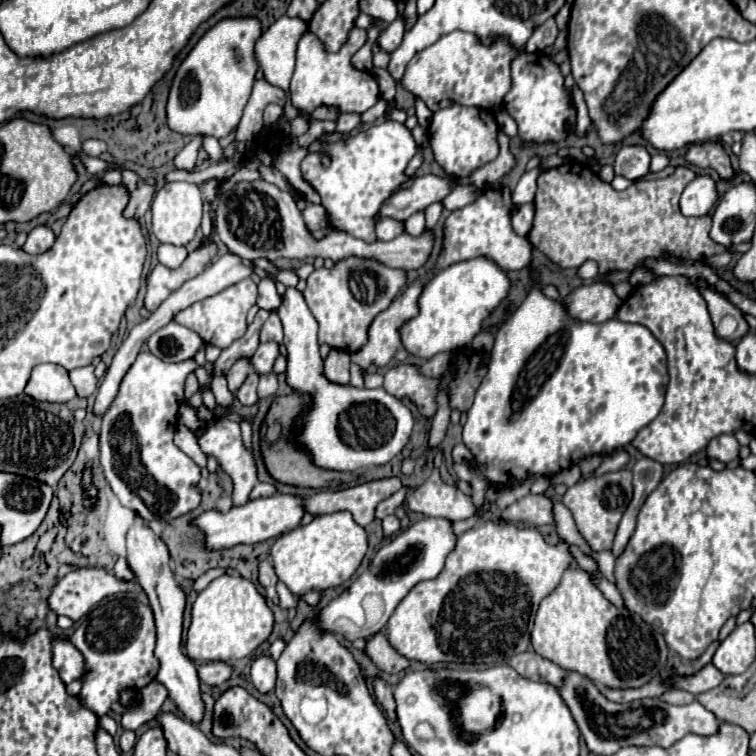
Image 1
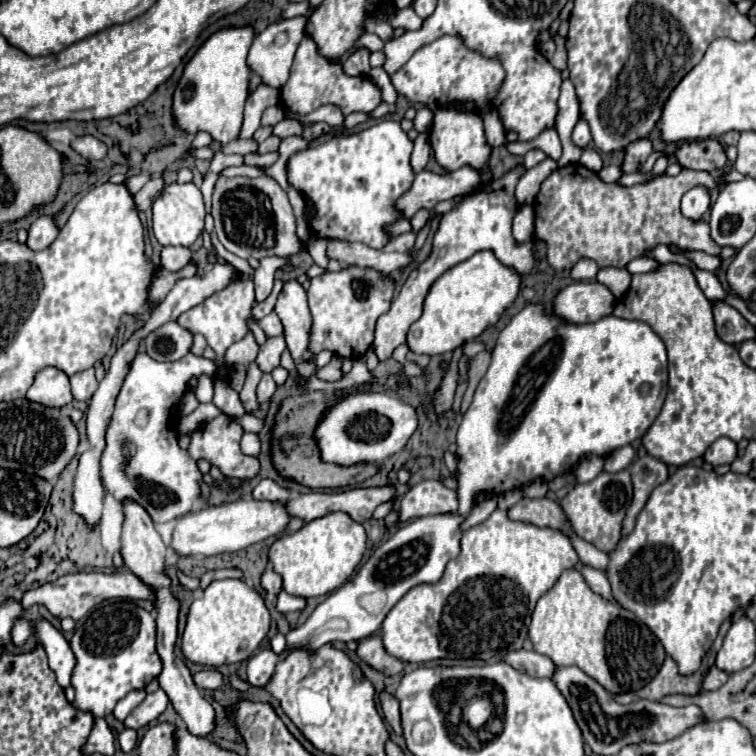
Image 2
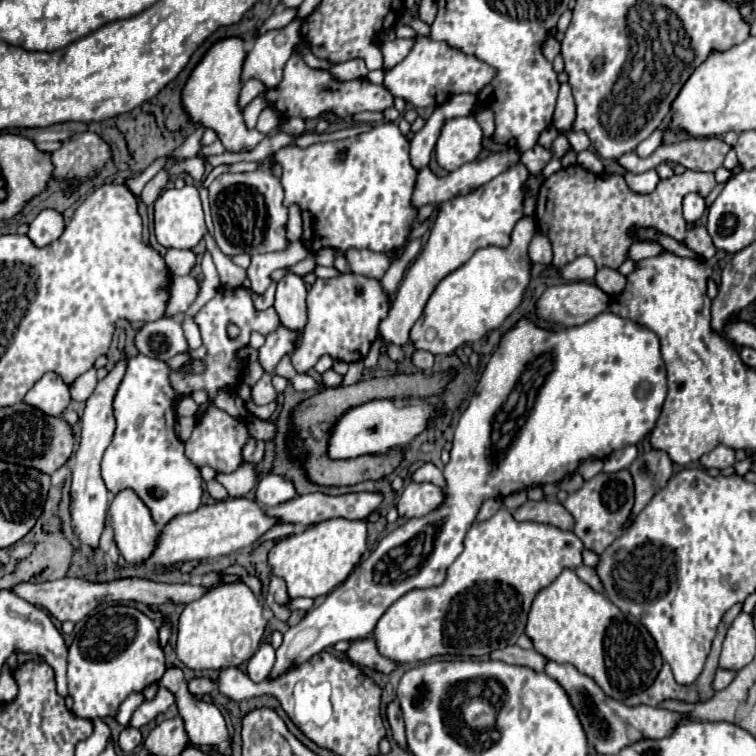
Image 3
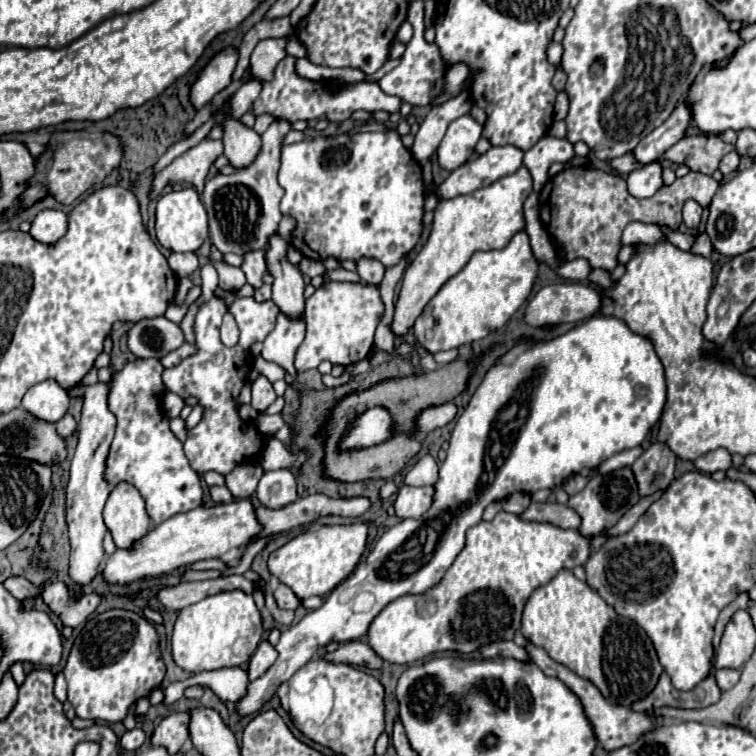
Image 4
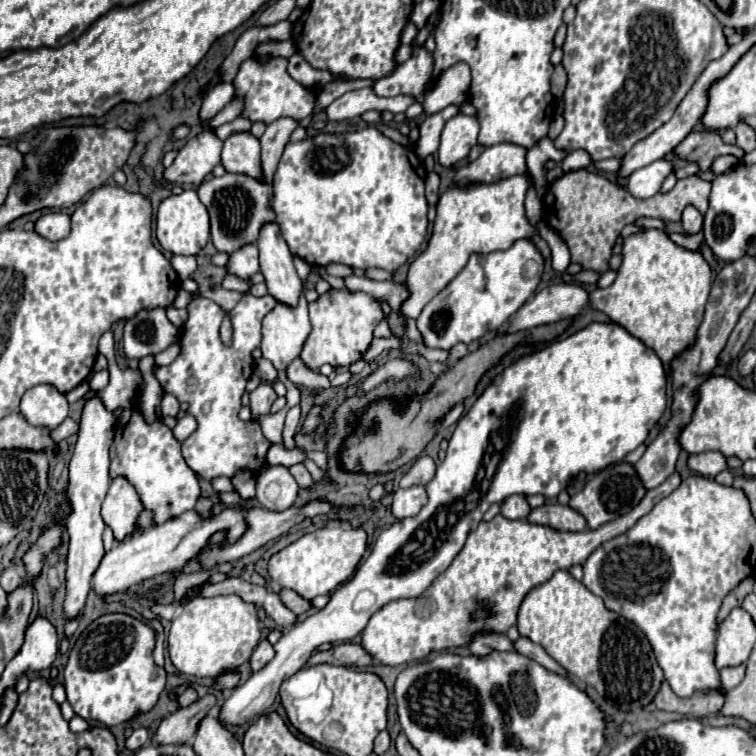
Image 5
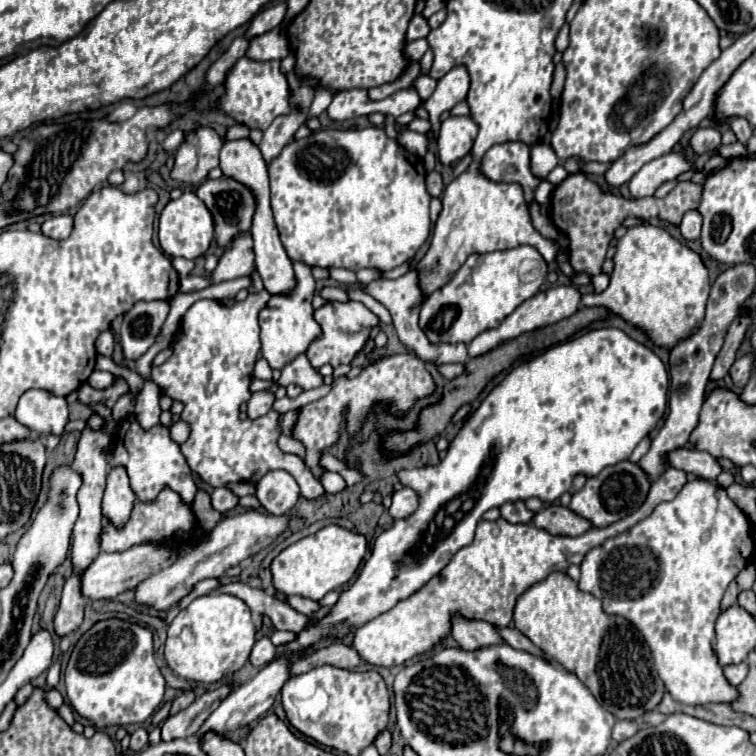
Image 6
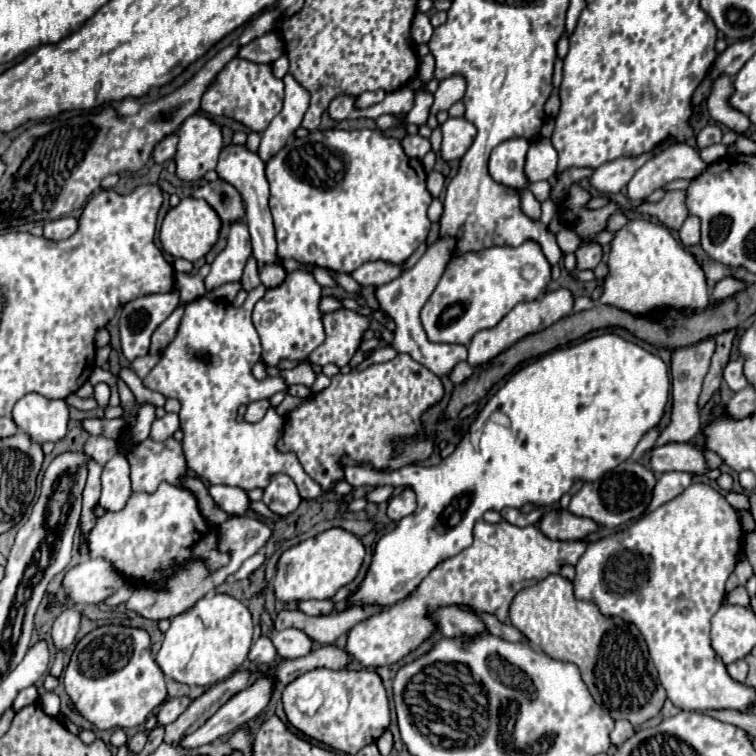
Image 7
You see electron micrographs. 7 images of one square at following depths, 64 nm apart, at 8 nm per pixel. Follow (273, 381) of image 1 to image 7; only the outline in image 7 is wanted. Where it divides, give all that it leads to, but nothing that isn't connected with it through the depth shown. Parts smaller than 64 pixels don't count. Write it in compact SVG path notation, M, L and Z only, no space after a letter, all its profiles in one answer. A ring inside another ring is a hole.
M268 398L250 402L250 404L248 404L248 410L246 410L246 414L244 414L244 420L246 420L246 422L258 422L258 420L264 418L264 414L266 414L268 408L270 408L270 400L268 400Z

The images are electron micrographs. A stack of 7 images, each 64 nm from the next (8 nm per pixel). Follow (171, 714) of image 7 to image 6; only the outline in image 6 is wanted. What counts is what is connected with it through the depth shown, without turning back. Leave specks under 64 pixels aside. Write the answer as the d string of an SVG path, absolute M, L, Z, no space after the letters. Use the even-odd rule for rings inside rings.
M190 690L190 692L182 692L174 702L172 702L172 714L176 714L176 712L180 712L180 710L184 710L188 704L192 704L194 702L194 692Z

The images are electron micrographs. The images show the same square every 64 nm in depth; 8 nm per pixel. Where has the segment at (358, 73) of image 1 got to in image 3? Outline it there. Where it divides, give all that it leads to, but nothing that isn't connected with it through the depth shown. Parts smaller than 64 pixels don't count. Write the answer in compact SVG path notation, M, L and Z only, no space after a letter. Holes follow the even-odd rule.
M294 52L292 58L288 60L284 68L284 80L276 88L266 90L266 98L270 105L280 114L286 117L299 117L303 120L315 119L320 116L324 110L336 110L338 116L346 118L356 112L372 110L372 112L382 112L392 106L392 94L384 86L376 86L366 78L358 80L338 80L330 70L324 68L310 68L300 52Z

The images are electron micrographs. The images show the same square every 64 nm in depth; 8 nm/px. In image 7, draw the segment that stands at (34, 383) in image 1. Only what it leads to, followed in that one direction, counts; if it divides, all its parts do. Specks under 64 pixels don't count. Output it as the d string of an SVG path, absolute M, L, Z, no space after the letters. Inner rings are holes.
M32 392L16 402L12 418L18 428L28 432L36 442L58 442L66 434L68 404L66 400L48 400Z

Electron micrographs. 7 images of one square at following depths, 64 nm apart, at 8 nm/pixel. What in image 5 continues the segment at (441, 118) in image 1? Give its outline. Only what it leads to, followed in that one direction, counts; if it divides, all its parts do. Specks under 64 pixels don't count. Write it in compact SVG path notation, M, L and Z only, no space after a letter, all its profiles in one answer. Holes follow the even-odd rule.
M458 114L450 118L442 130L442 140L438 148L438 160L444 168L454 168L464 162L470 154L470 148L478 142L480 122L472 116Z

